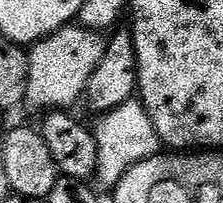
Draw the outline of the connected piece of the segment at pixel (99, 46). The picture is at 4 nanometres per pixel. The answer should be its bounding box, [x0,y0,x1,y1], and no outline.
[26,25,107,113]

